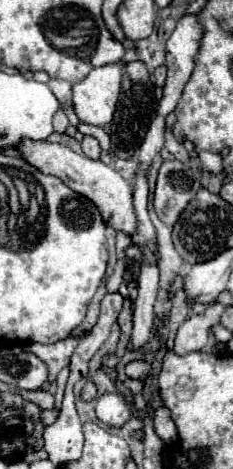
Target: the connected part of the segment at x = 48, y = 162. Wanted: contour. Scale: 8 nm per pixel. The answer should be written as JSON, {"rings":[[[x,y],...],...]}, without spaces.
{"rings":[[[22,141],[18,151],[22,153],[22,157],[32,163],[38,171],[46,173],[46,175],[54,175],[60,181],[64,181],[68,187],[72,187],[72,191],[88,197],[100,211],[104,223],[108,227],[112,227],[114,231],[120,231],[128,237],[136,235],[136,213],[134,213],[134,199],[132,199],[132,187],[128,185],[128,181],[124,181],[116,169],[104,165],[102,161],[94,161],[88,159],[86,155],[74,153],[70,147],[60,145],[60,143],[48,143],[48,141]]]}

